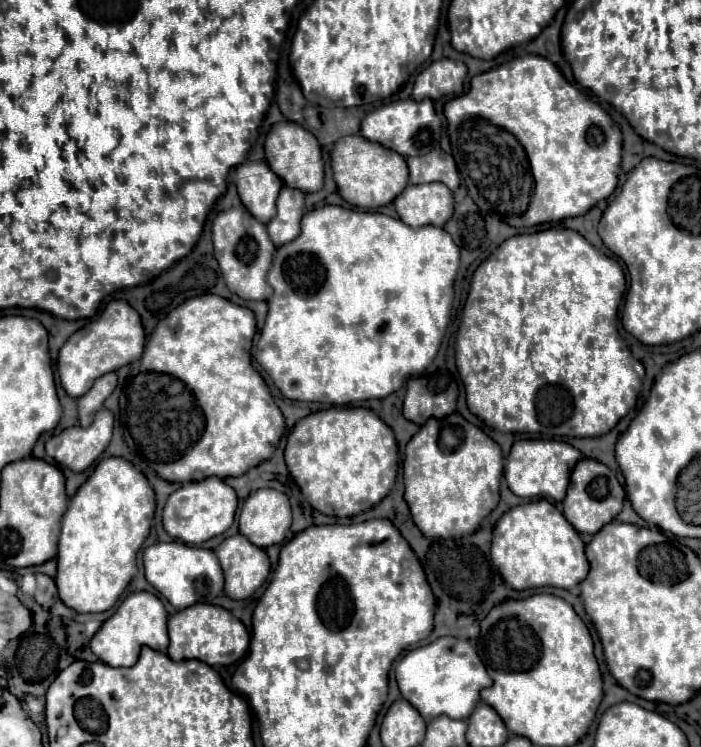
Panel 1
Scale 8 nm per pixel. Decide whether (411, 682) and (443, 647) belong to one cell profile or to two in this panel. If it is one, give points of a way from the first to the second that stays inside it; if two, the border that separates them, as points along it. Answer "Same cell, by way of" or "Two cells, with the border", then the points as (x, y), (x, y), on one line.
Same cell, by way of (433, 657)

